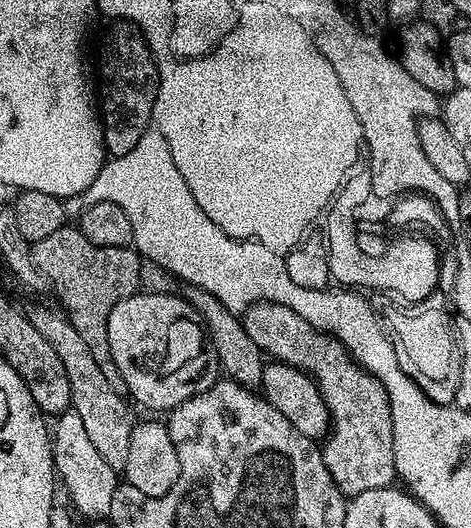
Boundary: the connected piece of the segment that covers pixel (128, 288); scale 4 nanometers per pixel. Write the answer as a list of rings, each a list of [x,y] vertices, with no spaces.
[[[77,226],[55,230],[55,234],[32,245],[32,249],[34,266],[41,272],[44,283],[53,287],[58,300],[56,303],[75,326],[86,347],[89,347],[103,378],[107,378],[115,394],[128,397],[129,391],[119,374],[119,366],[115,366],[115,358],[111,355],[109,315],[119,302],[123,302],[123,298],[133,296],[141,288],[143,260],[137,249],[132,246],[95,246],[95,242],[87,242],[87,238]]]

